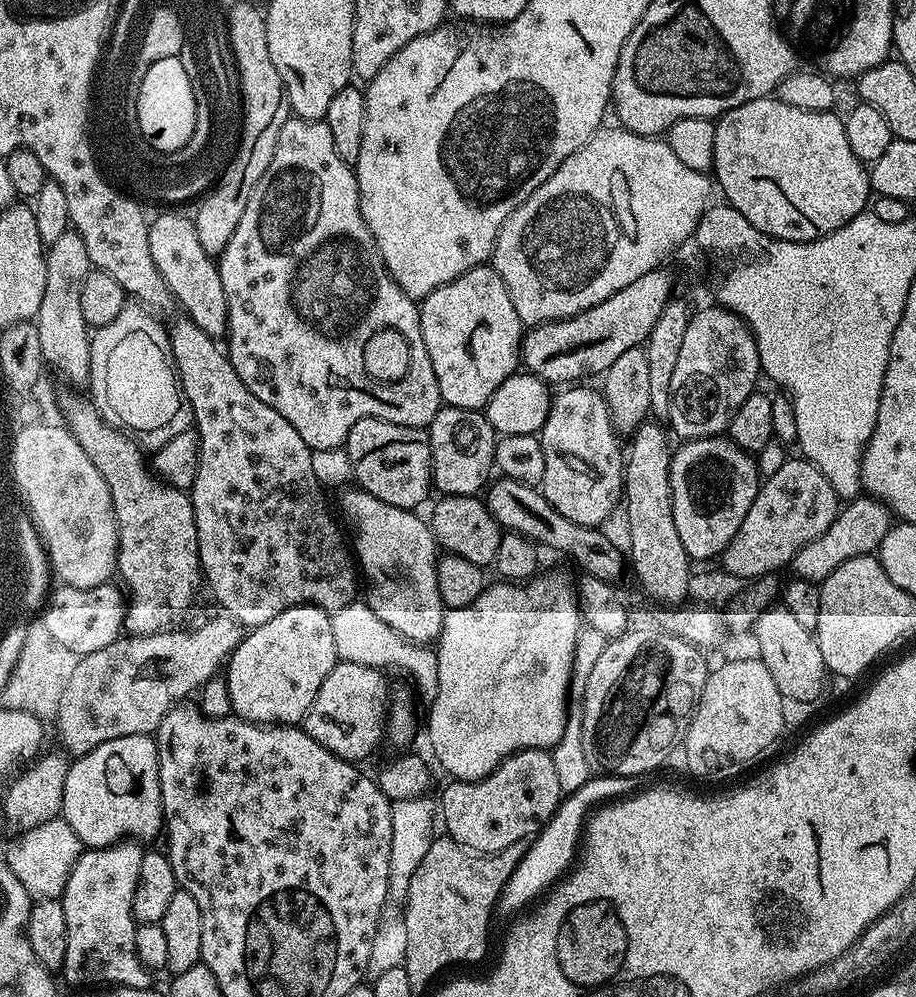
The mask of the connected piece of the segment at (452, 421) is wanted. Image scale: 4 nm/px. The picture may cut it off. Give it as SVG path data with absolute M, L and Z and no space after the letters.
M441 406L426 431L432 451L433 489L445 496L475 496L483 493L489 483L488 475L494 472L498 439L487 415L474 408Z

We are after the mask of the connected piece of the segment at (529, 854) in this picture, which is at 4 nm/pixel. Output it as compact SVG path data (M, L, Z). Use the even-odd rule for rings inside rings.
M611 774L595 776L581 781L566 797L561 799L555 814L529 843L526 854L500 891L497 900L497 911L500 914L504 913L510 918L521 913L571 867L578 854L583 827L592 809L602 803L631 795L639 791L644 783L641 776L614 776ZM595 776L597 777L595 778Z

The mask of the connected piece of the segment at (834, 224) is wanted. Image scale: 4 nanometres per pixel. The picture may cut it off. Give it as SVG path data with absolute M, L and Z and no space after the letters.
M763 96L757 100L746 102L742 106L734 106L729 112L724 113L715 121L714 130L714 162L712 168L715 183L724 191L723 199L732 207L736 208L750 222L750 226L757 228L759 232L774 240L793 240L802 242L803 240L817 240L823 236L830 235L834 230L846 226L859 212L865 211L870 204L870 172L864 163L857 158L854 150L850 150L850 142L846 139L846 126L843 119L835 111L819 112L818 110L798 110L798 106L786 106L786 102Z

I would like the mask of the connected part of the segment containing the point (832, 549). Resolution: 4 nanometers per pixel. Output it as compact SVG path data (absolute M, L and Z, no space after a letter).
M861 494L855 500L847 501L836 515L836 521L818 538L806 542L802 550L792 559L791 571L797 577L808 580L812 584L821 585L842 562L859 556L870 556L877 551L879 544L894 525L892 511L874 496Z

